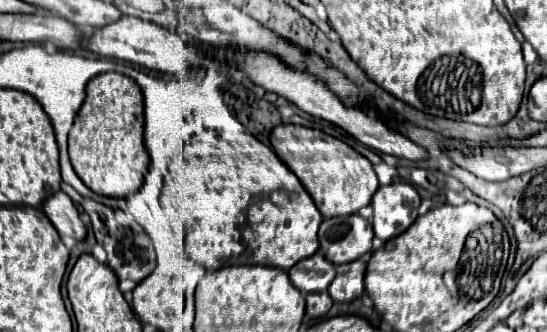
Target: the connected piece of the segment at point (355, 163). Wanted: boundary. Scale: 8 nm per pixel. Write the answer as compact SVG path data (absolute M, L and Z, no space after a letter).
M278 125L270 131L270 143L278 159L302 181L324 217L352 215L358 213L358 209L370 205L370 199L378 189L378 177L372 169L372 163L344 141L320 129Z

